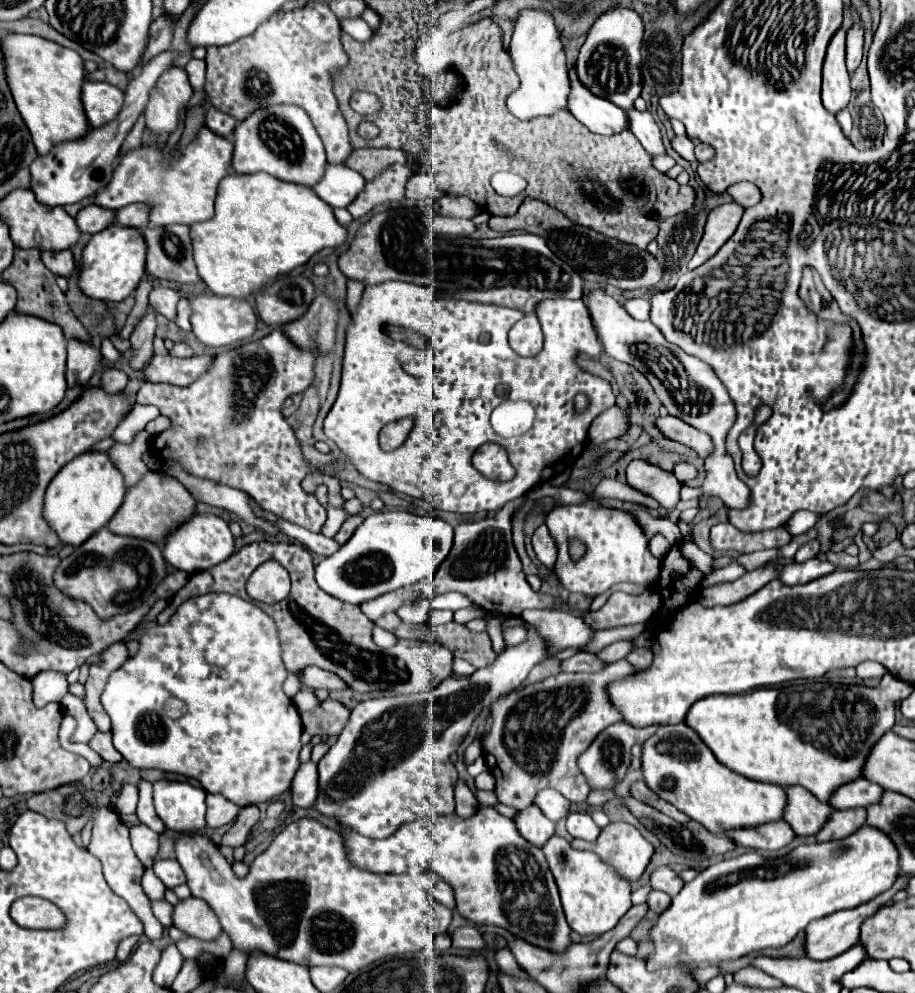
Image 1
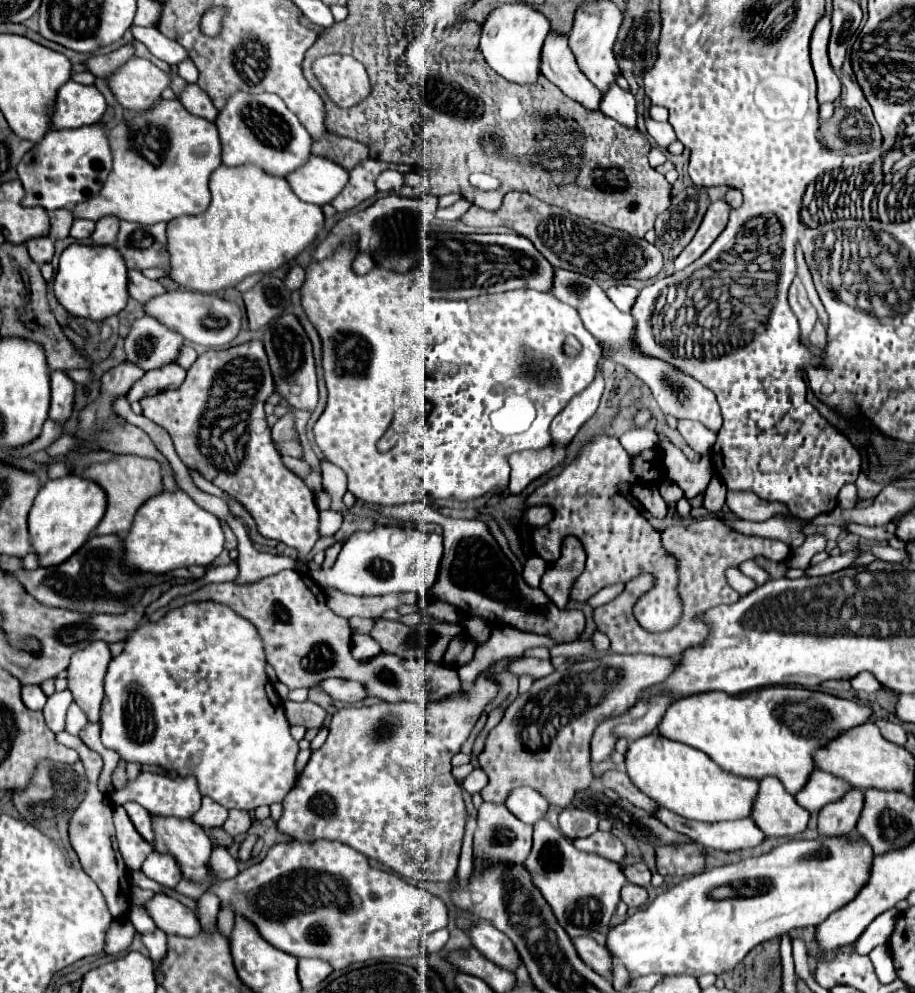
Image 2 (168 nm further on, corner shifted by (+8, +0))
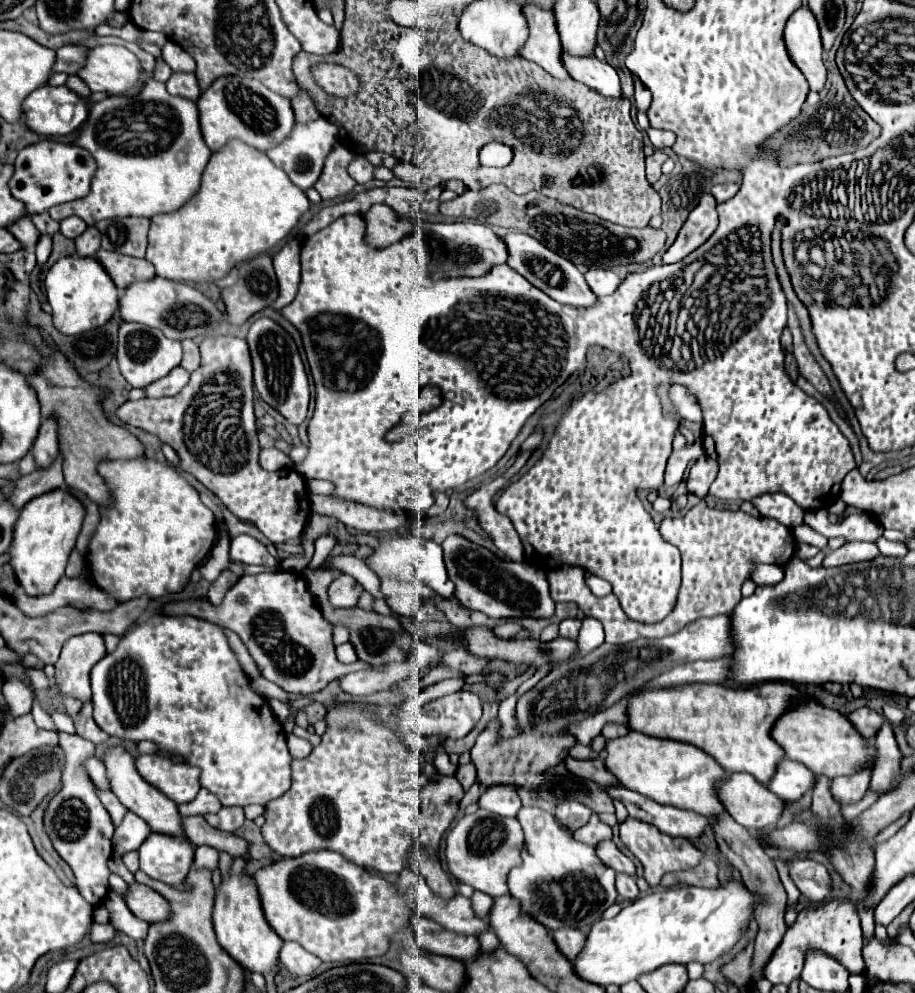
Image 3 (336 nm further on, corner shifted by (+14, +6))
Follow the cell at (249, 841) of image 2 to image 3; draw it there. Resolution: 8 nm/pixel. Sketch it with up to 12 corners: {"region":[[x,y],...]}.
{"region":[[234,858],[214,898],[220,946],[250,972],[278,962],[246,862]]}

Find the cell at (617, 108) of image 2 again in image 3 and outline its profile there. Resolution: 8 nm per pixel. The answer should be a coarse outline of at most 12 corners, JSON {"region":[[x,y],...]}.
{"region":[[570,56],[570,78],[602,96],[622,96],[618,74],[596,56]]}

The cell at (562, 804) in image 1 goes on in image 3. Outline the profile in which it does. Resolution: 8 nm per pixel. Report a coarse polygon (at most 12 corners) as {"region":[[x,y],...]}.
{"region":[[490,786],[478,806],[498,816],[522,808],[518,788]]}

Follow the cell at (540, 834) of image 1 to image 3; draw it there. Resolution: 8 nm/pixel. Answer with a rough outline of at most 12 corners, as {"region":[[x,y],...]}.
{"region":[[478,808],[446,834],[458,884],[498,898],[522,826]]}

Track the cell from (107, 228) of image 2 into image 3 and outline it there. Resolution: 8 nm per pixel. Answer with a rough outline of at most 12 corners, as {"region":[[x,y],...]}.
{"region":[[94,226],[74,240],[76,254],[94,256],[100,248],[100,234]]}

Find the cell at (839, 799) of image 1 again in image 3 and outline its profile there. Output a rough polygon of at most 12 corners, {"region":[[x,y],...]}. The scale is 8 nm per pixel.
{"region":[[794,760],[778,764],[770,792],[784,802],[814,786],[814,774]]}

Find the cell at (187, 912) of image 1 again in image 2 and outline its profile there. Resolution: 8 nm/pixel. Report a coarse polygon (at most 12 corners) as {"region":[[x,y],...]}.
{"region":[[156,894],[146,912],[168,936],[192,938],[202,930],[194,910]]}

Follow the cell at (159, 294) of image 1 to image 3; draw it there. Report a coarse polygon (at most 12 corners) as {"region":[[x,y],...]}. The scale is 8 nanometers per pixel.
{"region":[[98,250],[104,266],[118,290],[136,280],[156,276],[146,258]]}

